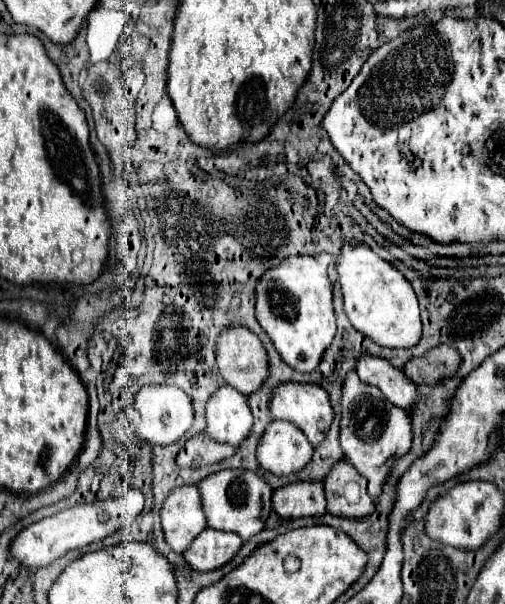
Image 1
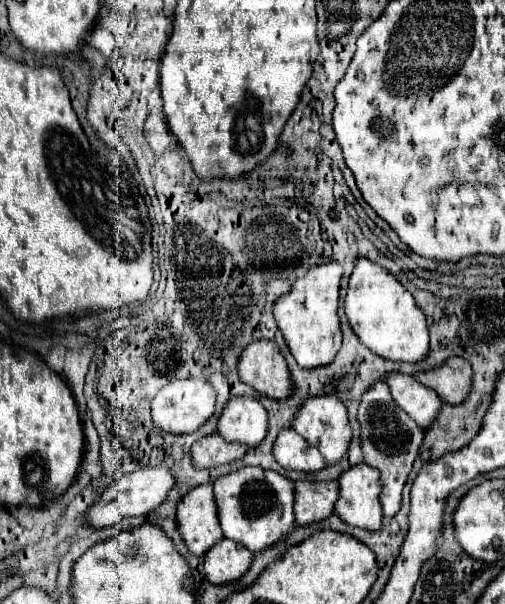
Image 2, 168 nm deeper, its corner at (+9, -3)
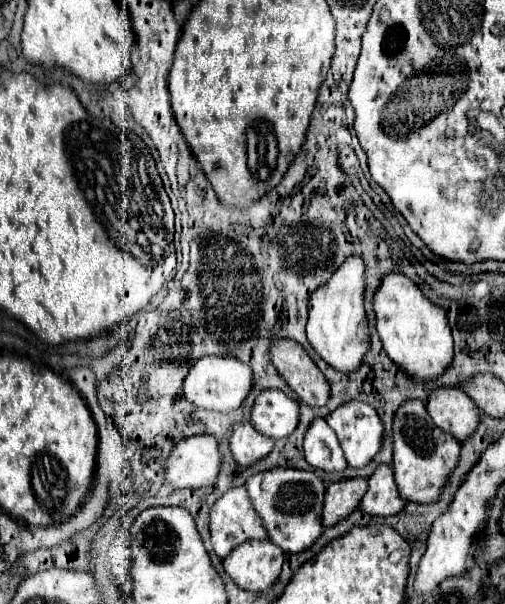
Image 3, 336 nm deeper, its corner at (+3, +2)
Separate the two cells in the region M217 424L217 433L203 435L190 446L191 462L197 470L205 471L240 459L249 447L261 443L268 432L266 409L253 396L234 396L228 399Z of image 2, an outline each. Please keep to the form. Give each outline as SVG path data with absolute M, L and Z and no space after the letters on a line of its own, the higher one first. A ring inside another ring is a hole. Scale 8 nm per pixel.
M253 396L228 399L217 424L219 438L247 447L257 446L268 432L266 409Z
M217 433L203 435L190 446L192 465L201 471L236 461L249 447L240 443L227 443Z

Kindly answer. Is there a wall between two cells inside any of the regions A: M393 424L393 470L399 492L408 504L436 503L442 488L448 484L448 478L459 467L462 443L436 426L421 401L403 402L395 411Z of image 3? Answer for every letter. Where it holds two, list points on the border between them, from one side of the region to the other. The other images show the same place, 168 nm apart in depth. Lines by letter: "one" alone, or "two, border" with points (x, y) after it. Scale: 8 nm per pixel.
A: one

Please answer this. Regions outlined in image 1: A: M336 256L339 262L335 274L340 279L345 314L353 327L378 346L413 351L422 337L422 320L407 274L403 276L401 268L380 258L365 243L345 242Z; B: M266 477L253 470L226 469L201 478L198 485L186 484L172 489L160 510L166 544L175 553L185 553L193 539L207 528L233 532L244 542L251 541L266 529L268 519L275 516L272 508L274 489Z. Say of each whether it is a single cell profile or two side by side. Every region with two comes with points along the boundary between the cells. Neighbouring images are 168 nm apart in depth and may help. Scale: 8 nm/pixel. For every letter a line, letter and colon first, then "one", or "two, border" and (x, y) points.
A: one
B: two, border (198, 485), (203, 515), (210, 527)

